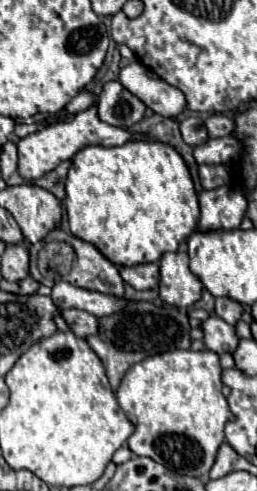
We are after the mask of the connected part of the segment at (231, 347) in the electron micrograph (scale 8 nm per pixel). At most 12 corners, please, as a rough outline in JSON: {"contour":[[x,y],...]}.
{"contour":[[211,315],[203,321],[205,347],[233,353],[239,345],[235,327]]}

